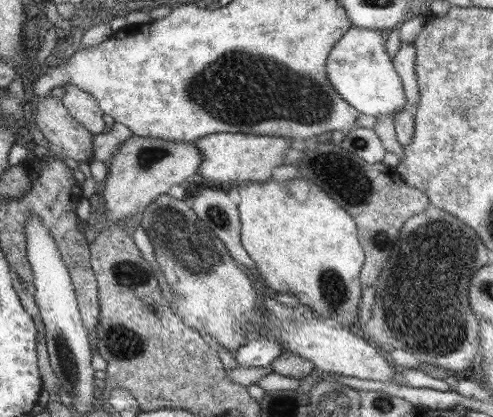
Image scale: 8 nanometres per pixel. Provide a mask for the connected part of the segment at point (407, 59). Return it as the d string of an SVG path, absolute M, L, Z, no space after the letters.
M401 42L399 49L392 59L394 60L395 71L402 80L402 87L405 88L407 103L411 110L416 108L419 100L418 85L415 79L414 59L415 50L412 44Z

